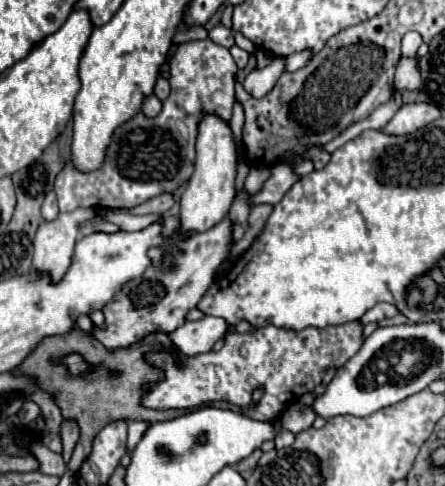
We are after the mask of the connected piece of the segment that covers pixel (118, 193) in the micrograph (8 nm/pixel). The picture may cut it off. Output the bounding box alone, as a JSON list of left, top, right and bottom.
[55,38,237,212]

